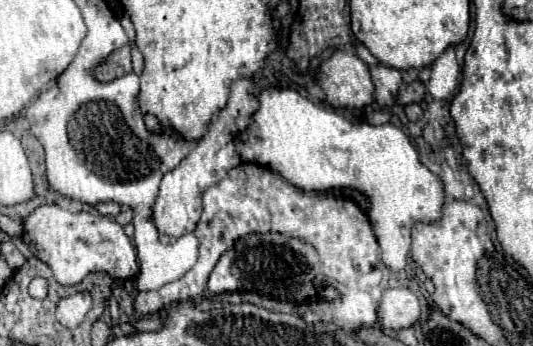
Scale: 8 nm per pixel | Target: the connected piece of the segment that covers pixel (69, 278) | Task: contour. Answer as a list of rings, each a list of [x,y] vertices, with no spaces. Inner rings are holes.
[[[73,200],[60,201],[58,205],[42,205],[36,211],[32,211],[26,219],[24,219],[24,233],[22,239],[28,241],[32,253],[46,263],[52,273],[54,279],[60,285],[76,285],[80,283],[88,273],[92,271],[106,271],[108,275],[112,275],[114,279],[133,279],[138,275],[139,266],[137,261],[137,252],[130,239],[114,219],[108,219],[104,215],[100,215],[94,207],[81,202],[73,202]]]

